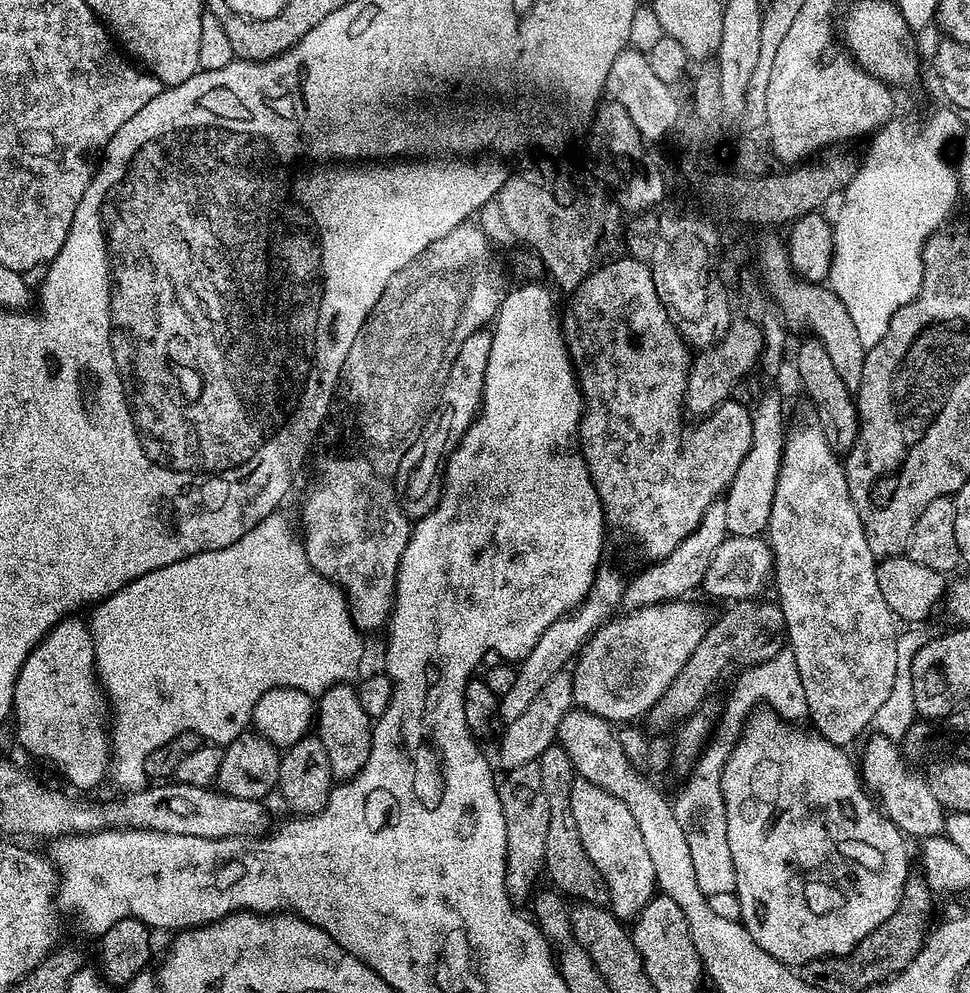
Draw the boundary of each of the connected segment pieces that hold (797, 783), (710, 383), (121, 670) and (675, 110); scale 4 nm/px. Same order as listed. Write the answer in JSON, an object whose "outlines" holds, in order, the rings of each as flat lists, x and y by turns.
{"outlines":[[[772,710,753,711,748,716,740,733,740,739,732,746,729,761,721,780,721,794,724,799,726,816,726,835,729,838,734,870,737,872,737,884,734,893,741,902,740,920,754,941,766,950,767,954,781,960,789,966,805,966,812,960,824,957,844,956,878,926,886,922,898,910,904,889,908,887,908,848,904,845,906,836,896,828,894,822,887,819,874,803,868,788,858,771,857,765,847,756,839,744,831,744,819,732,804,728,791,728,787,719,781,718]],[[737,319,728,328,727,334,720,339,707,354,691,361,688,374,688,389,684,391,683,407,688,408,696,415,696,418,703,418,714,411,725,400,732,395,733,388,741,383,752,371,757,370,761,363,761,352,764,348,764,336,761,332,761,325,748,320]],[[280,510,272,512,262,522,258,522,256,528,242,534,238,542,222,550,194,554,182,562,150,570,150,574,142,574,139,583,144,587,144,604,140,604,136,596,120,594,91,609,90,627,96,655,96,675,110,705,110,780,121,788,121,793,139,792,145,787,150,780,146,770,146,758,158,748,157,744,166,744,183,731,193,731,204,742,226,746,243,732,249,731,252,711,262,694,275,688,297,688,307,696,319,698,330,686,357,679,356,671,359,670,360,659,364,656,364,644,360,641,361,633,352,622,348,601,339,586,313,570,304,553,303,543,297,537,296,540,292,537,292,528,282,513]],[[626,47,614,58,614,66,610,66,610,74,606,74,606,92,611,99,626,106,630,118,642,133,645,141,660,140,672,127,681,123,680,104,669,84,654,74,654,69,648,61,647,55,640,49]]]}

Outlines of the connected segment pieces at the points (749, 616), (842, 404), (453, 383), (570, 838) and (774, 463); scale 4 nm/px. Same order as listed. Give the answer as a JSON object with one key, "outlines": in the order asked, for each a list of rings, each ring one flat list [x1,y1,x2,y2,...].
{"outlines":[[[740,602,735,606,728,606,724,616,720,617,717,622,709,623,702,642,698,643,697,649,690,654,690,658,685,662,684,668,678,674,676,680,661,696,661,700,653,706,646,715,646,722,652,728,668,728,679,725,688,719,689,716,701,707,700,704,708,696,708,691,715,686,720,680,720,675,727,668,732,668,735,664,738,666,757,665,763,660,773,659,778,655,786,644,786,629,784,627,784,615,780,609,779,603,758,604,760,602]],[[804,338,796,348,796,372,800,375,800,384,804,387,812,404,816,407,815,423,826,434,826,442,838,454,847,454,854,446,860,433,860,411,856,409,853,389,842,382,838,369,834,366,830,354,826,354,826,346,815,338]],[[487,327,479,328,474,334,470,334,470,338,466,338,466,342,462,342,451,364,450,374,447,375,446,382,438,394,439,403,433,408,430,419,419,435,413,439,406,454,402,454,402,462,396,467,394,473,396,497,402,510,413,521,422,519,434,510,434,506,440,500,442,469,446,457,456,441,464,435,465,428,474,423,479,413,491,345,492,333]],[[559,746,546,749,538,763,542,774,542,790,546,793,546,803,550,806,550,830,546,834,546,854,544,855,547,879,549,876,557,884,555,887,565,897,573,896,573,901,607,905,608,887,602,874,598,874,598,866,590,862,586,854,586,846,582,846,582,834,578,834,578,822,574,822,574,814,570,810,570,790,578,779,576,770,566,750]],[[778,394,764,395,752,412,750,450,734,476,734,482,724,496,726,506,726,526,729,535,759,537,768,526,770,506,777,492,778,474,781,459,784,457,784,444,787,440,788,425,784,420,784,406]]]}

